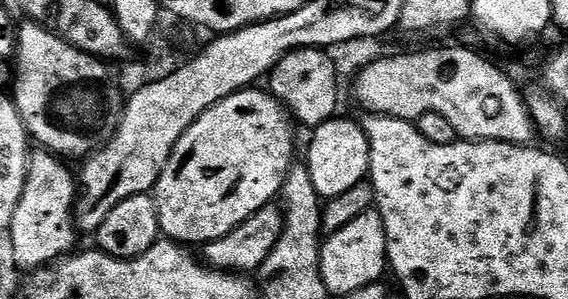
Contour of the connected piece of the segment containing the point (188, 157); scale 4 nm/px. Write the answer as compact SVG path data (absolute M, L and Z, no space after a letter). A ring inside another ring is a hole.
M261 87L240 89L235 95L227 95L227 99L203 111L203 115L187 127L179 143L175 143L153 188L151 196L157 208L161 233L168 240L186 247L204 247L215 239L223 239L223 235L235 231L235 227L255 215L255 211L270 204L280 194L285 178L295 164L293 129L294 122L285 106Z

